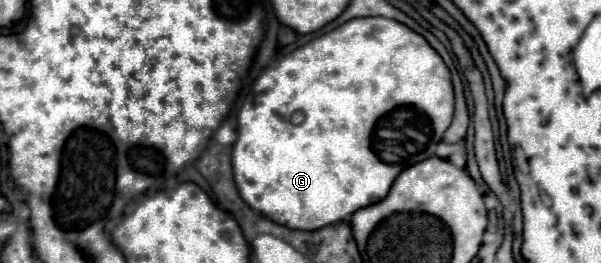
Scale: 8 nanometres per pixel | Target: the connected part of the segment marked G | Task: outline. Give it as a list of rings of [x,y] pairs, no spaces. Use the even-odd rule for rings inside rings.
[[[388,17],[350,19],[344,25],[332,29],[330,33],[324,33],[324,35],[316,37],[314,41],[302,45],[300,49],[292,51],[290,55],[280,59],[280,63],[276,67],[264,69],[262,75],[254,81],[250,103],[244,105],[242,113],[238,115],[238,129],[236,129],[238,139],[232,149],[234,181],[238,185],[242,199],[252,209],[266,215],[268,219],[272,219],[280,225],[286,225],[290,229],[300,229],[300,231],[322,229],[326,225],[344,221],[356,209],[362,209],[362,207],[374,205],[376,201],[382,201],[388,195],[392,181],[398,177],[398,173],[402,173],[404,169],[408,169],[428,157],[434,157],[436,145],[442,141],[444,131],[452,123],[452,115],[454,115],[454,87],[452,87],[450,69],[446,67],[442,57],[432,49],[432,45],[422,35],[418,35],[404,23],[388,19]],[[296,111],[300,111],[304,115],[302,123],[292,123],[292,117]]]

